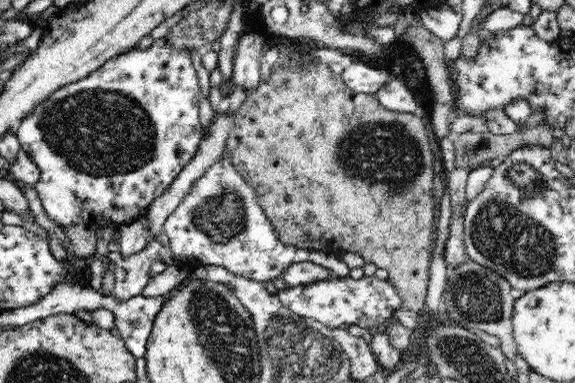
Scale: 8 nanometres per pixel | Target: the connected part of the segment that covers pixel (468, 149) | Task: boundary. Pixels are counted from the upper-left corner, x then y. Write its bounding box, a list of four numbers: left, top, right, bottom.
[451,126,550,168]

